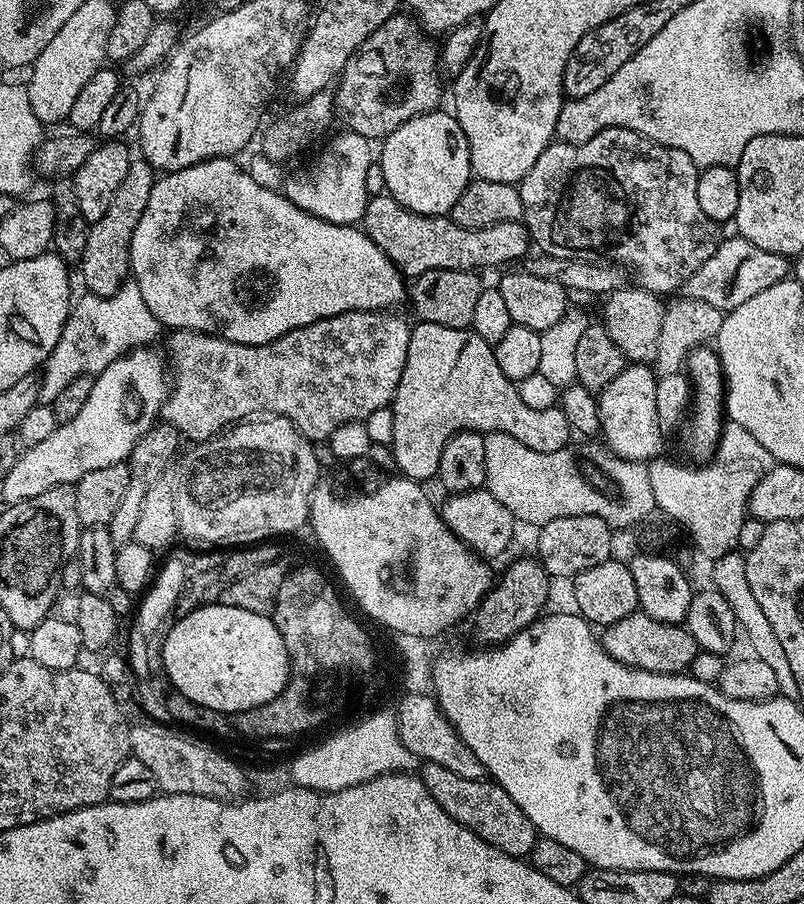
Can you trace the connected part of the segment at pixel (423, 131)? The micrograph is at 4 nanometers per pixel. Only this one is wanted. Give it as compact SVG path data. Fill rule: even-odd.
M444 111L427 112L418 118L410 118L410 122L402 122L398 130L384 137L378 148L378 162L382 166L382 178L386 178L387 195L393 196L404 208L423 216L448 216L462 190L466 190L469 180L473 179L466 134L455 115Z

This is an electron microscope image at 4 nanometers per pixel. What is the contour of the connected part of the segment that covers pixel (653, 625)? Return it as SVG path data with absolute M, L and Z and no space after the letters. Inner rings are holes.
M642 611L631 612L619 622L607 625L602 632L602 643L610 658L631 668L662 674L684 674L689 671L697 654L694 638L687 628L650 618Z

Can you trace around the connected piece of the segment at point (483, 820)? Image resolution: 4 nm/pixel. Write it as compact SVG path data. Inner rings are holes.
M423 761L418 769L418 775L422 786L430 790L430 798L454 818L466 830L478 834L482 842L494 846L511 856L528 858L532 855L532 847L535 846L538 839L536 827L518 810L518 802L502 790L502 786L491 778L475 780L474 778L458 778L454 770L446 770L446 766L438 766L438 762Z

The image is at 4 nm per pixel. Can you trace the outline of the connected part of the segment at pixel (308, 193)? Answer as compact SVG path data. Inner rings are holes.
M340 130L340 133L309 162L305 168L289 171L284 177L284 197L294 206L335 224L359 225L369 202L366 170L374 163L374 144L362 134Z

